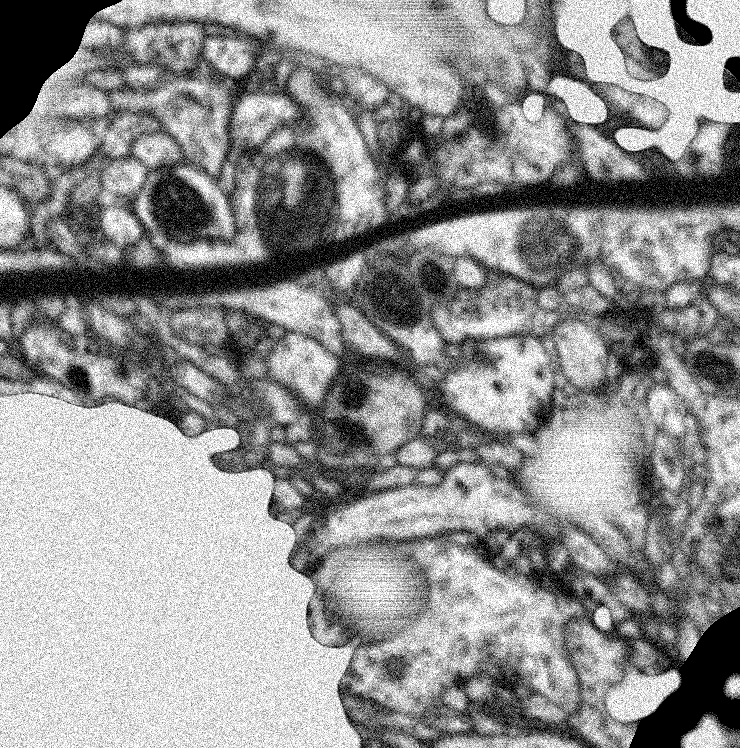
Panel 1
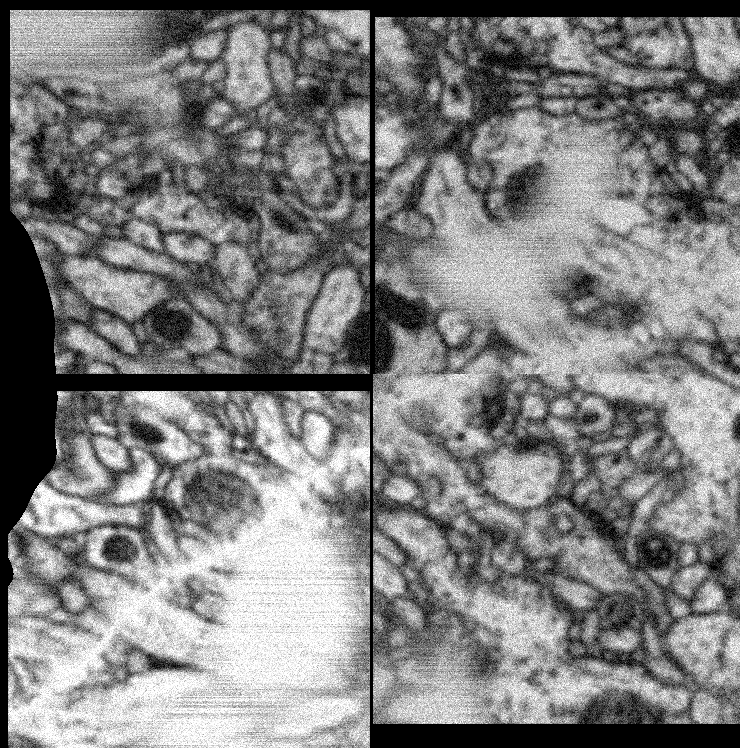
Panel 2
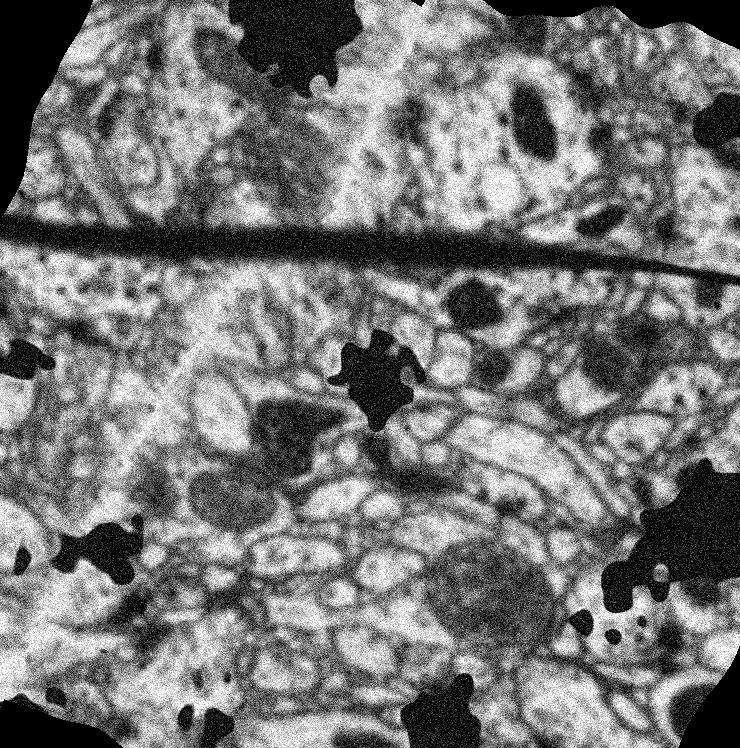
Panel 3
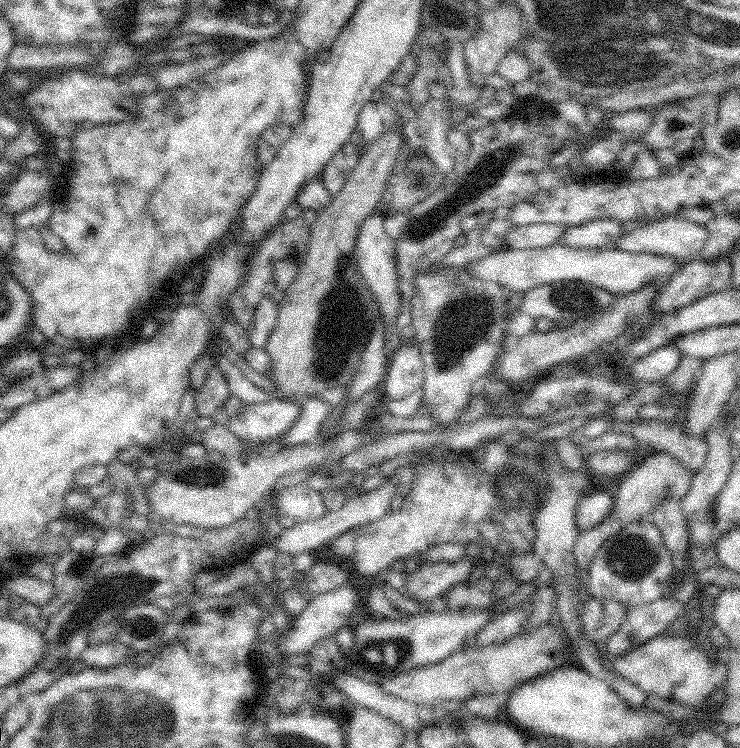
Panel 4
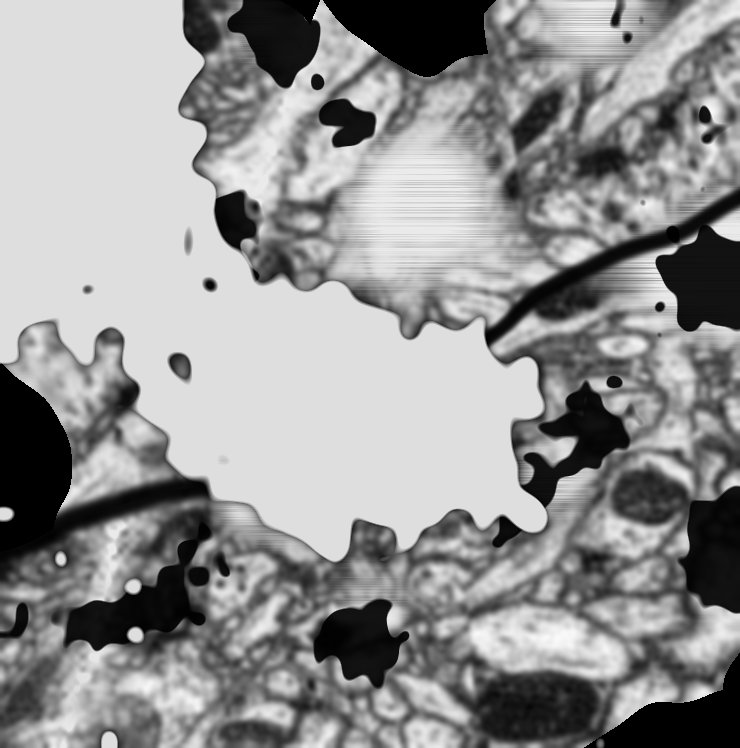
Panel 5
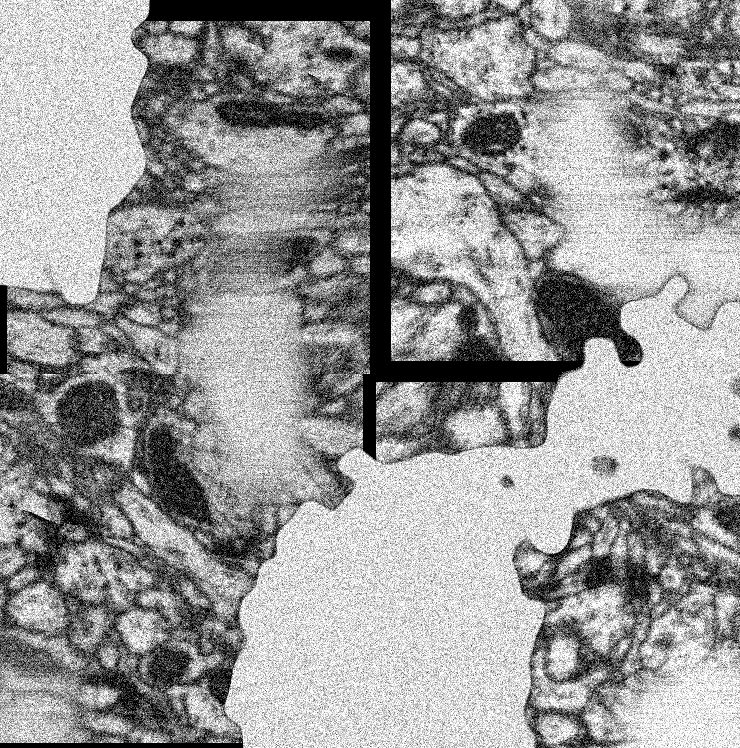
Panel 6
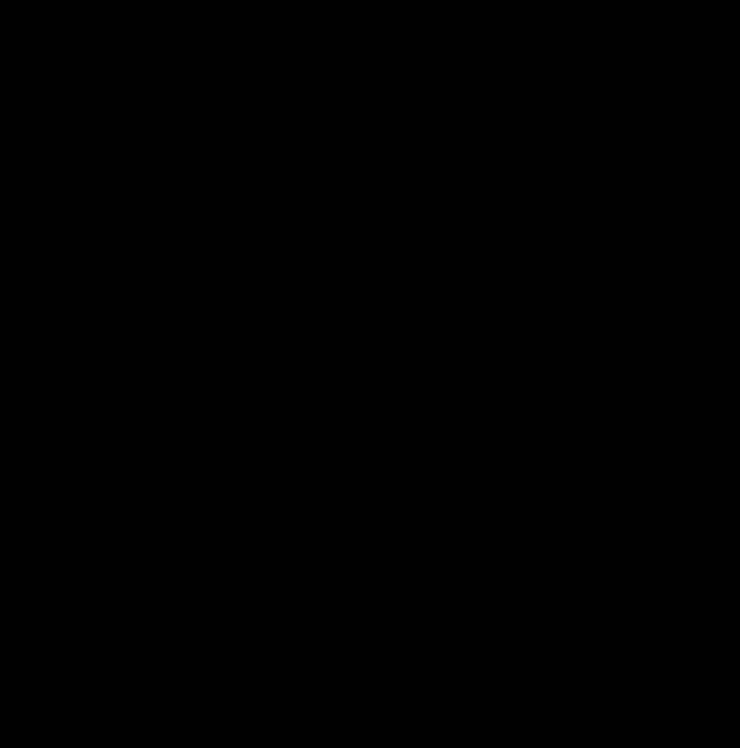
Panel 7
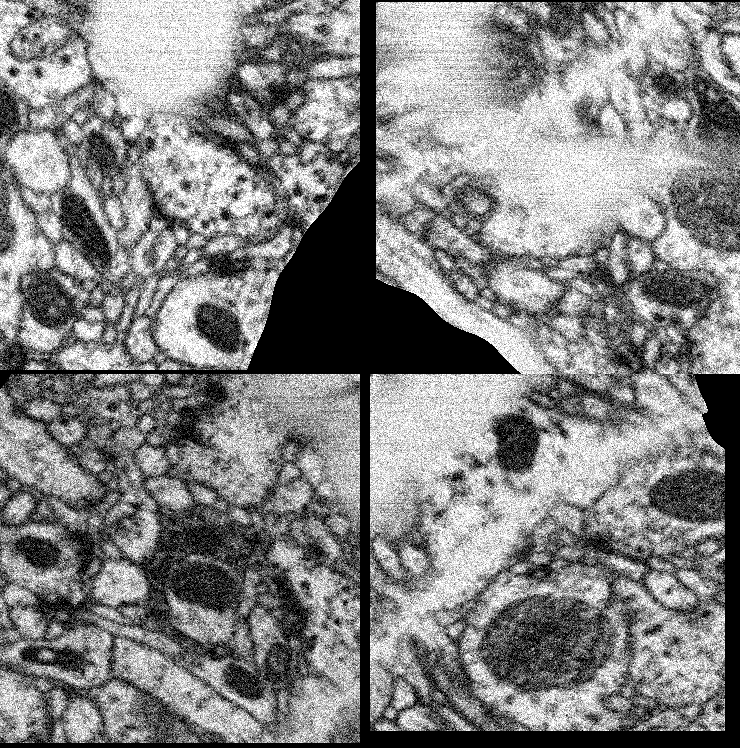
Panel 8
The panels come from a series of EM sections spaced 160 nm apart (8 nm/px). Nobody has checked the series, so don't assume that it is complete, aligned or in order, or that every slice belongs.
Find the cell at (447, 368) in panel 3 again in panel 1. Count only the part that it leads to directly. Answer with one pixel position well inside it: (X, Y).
(302, 366)

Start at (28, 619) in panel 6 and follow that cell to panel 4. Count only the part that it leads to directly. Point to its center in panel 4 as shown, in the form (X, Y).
(674, 236)

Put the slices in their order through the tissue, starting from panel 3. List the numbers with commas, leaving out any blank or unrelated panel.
3, 8, 1, 2, 4, 5, 6

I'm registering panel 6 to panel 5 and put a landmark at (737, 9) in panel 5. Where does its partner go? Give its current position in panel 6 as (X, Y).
(6, 421)

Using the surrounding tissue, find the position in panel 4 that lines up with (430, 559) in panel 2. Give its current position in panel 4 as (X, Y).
(309, 577)

